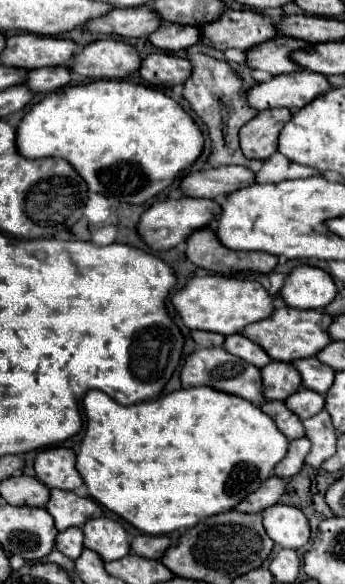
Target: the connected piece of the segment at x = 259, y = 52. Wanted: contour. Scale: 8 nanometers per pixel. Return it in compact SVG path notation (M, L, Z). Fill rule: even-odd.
M278 35L276 39L270 39L262 45L256 45L254 49L248 51L248 67L250 69L262 69L272 75L282 75L282 73L292 73L292 71L302 71L296 61L292 61L290 53L298 49L308 49L310 43Z

